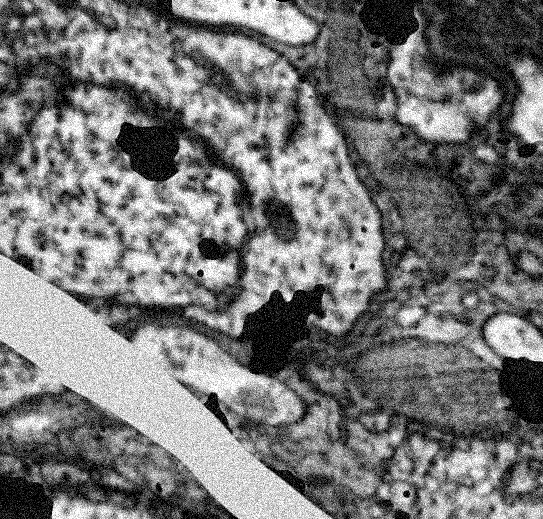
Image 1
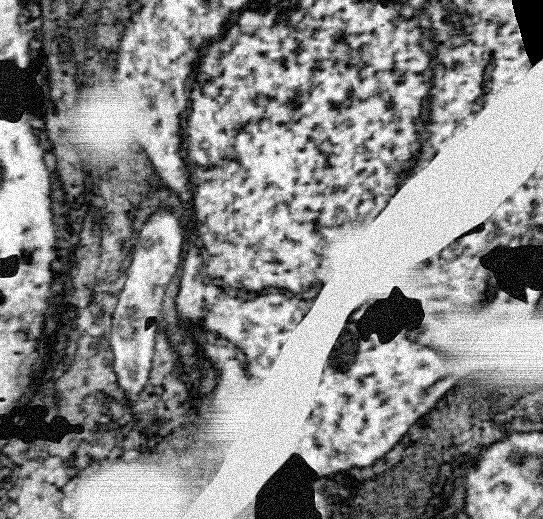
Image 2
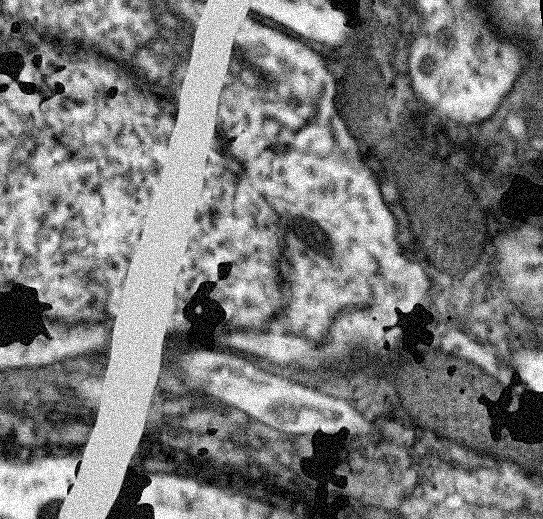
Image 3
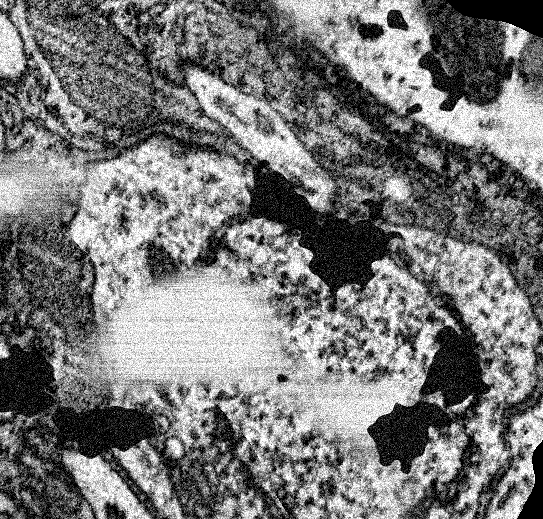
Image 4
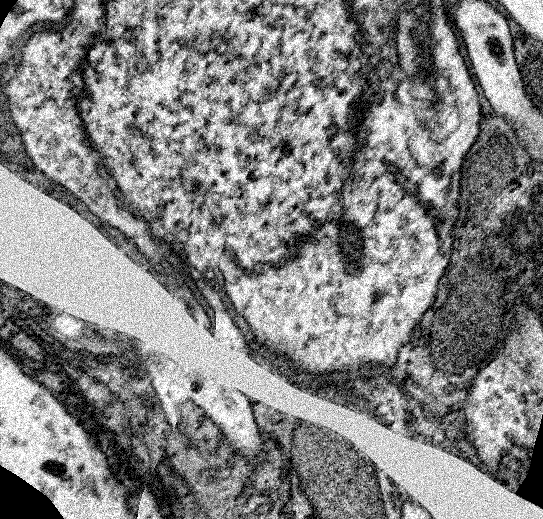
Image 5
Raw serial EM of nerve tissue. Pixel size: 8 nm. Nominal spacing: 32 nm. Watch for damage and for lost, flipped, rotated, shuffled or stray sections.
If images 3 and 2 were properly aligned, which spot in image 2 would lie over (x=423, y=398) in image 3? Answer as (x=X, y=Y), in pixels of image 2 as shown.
(x=172, y=462)

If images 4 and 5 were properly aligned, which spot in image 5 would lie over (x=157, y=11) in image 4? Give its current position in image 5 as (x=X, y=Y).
(x=264, y=509)

